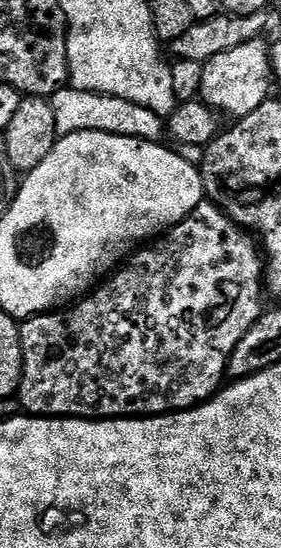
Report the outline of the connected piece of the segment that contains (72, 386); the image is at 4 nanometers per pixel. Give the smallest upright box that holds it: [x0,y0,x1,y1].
[16,201,264,419]

